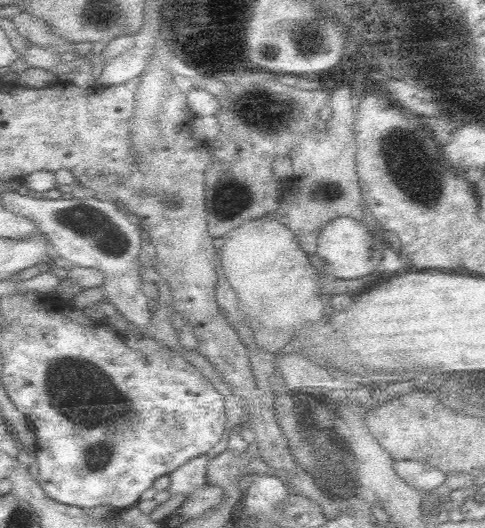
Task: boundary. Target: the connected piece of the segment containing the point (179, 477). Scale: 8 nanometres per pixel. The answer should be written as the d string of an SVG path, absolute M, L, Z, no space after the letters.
M207 455L196 456L182 464L175 472L170 474L168 491L172 496L183 494L186 498L193 490L204 486L207 483L206 468L210 459Z

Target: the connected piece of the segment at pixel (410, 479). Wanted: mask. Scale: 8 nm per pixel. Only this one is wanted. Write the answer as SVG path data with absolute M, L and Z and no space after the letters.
M414 460L394 461L394 471L406 484L424 493L432 493L438 486L443 486L447 476L438 468L432 468L424 462L414 462Z

